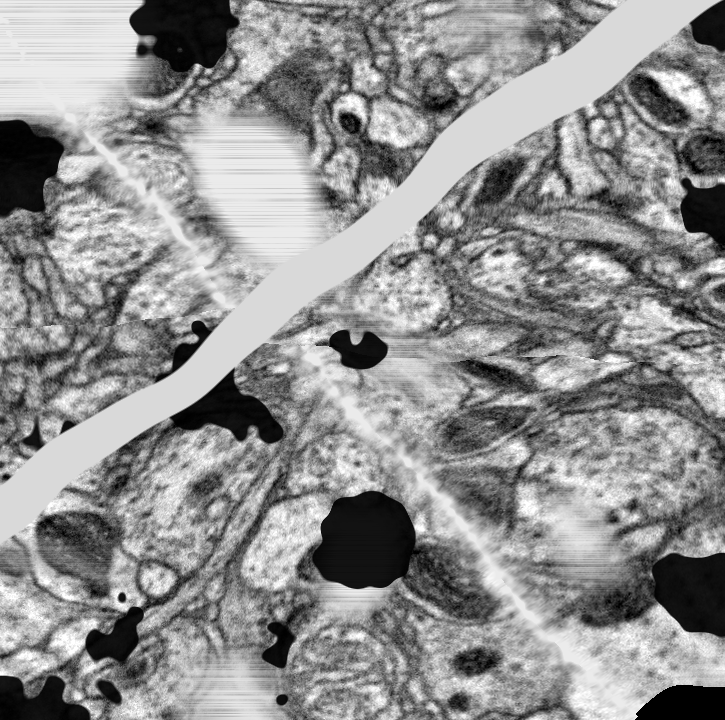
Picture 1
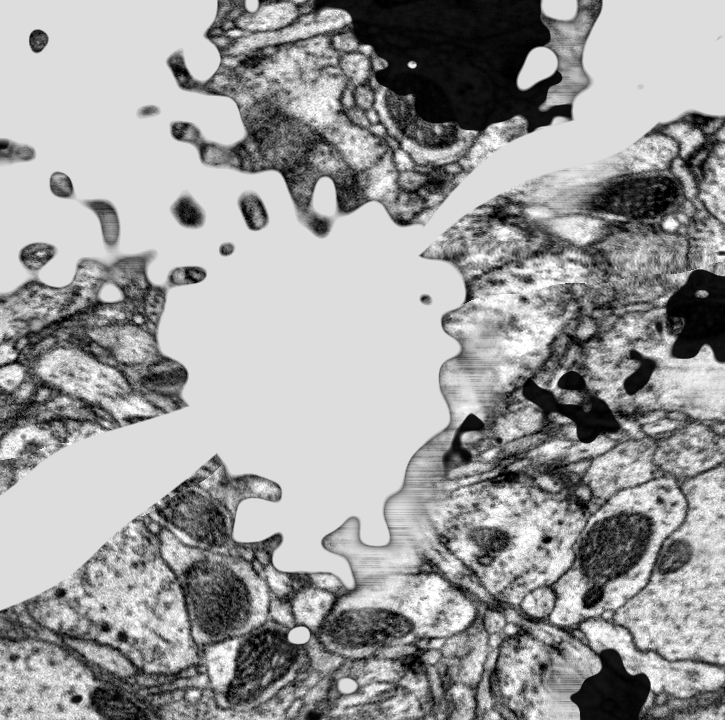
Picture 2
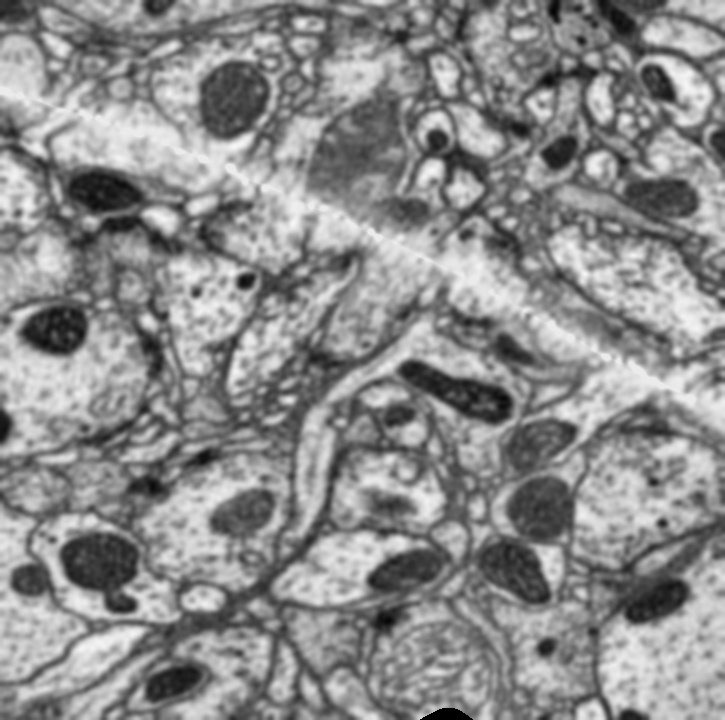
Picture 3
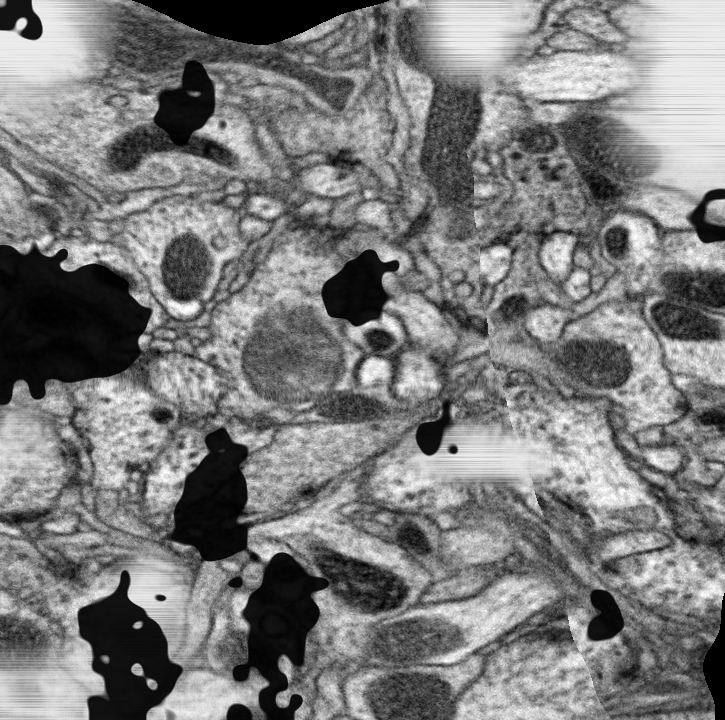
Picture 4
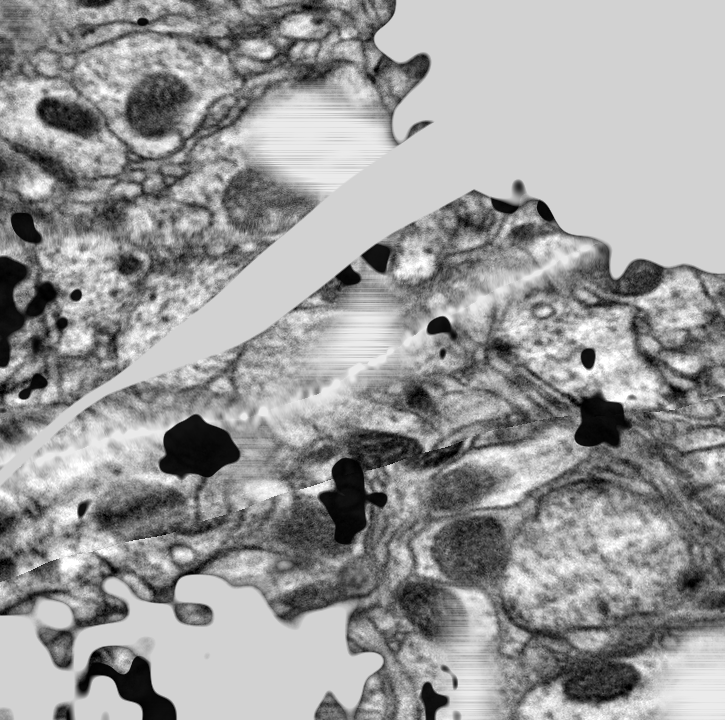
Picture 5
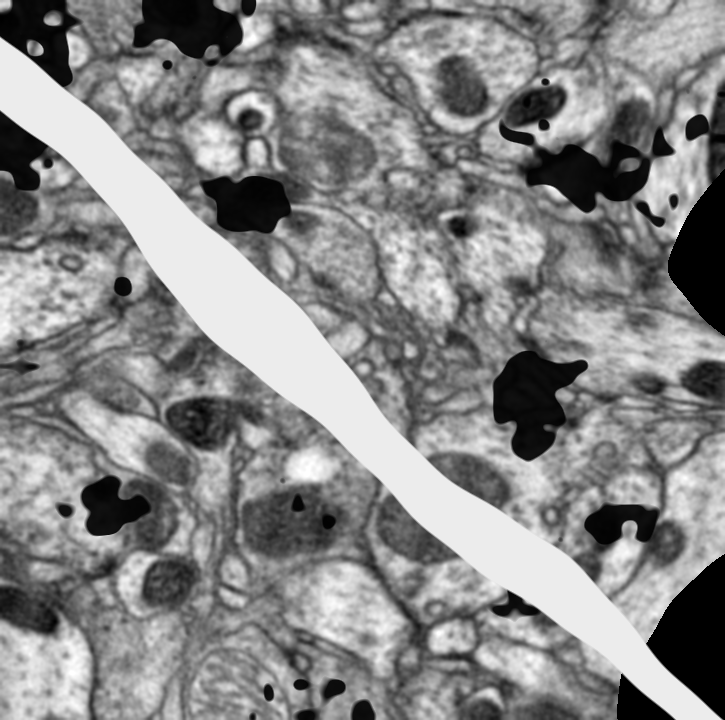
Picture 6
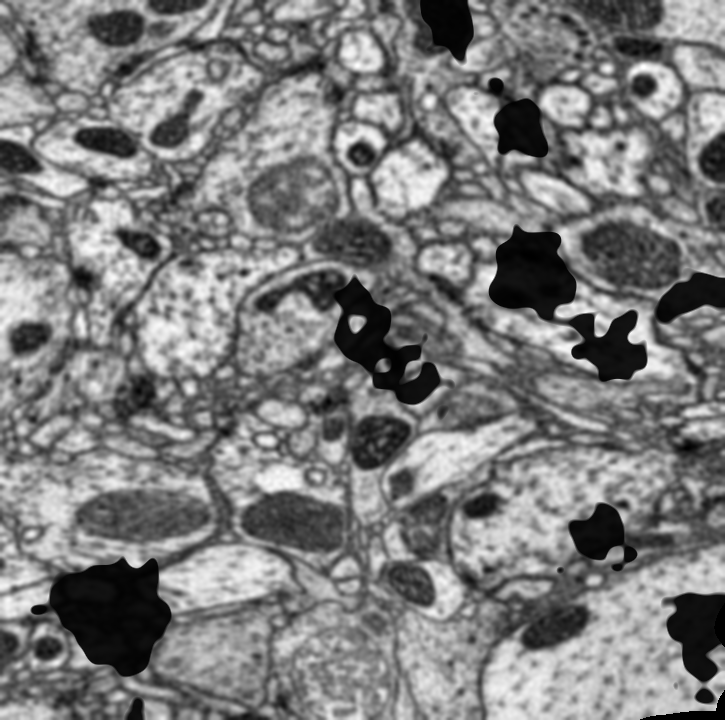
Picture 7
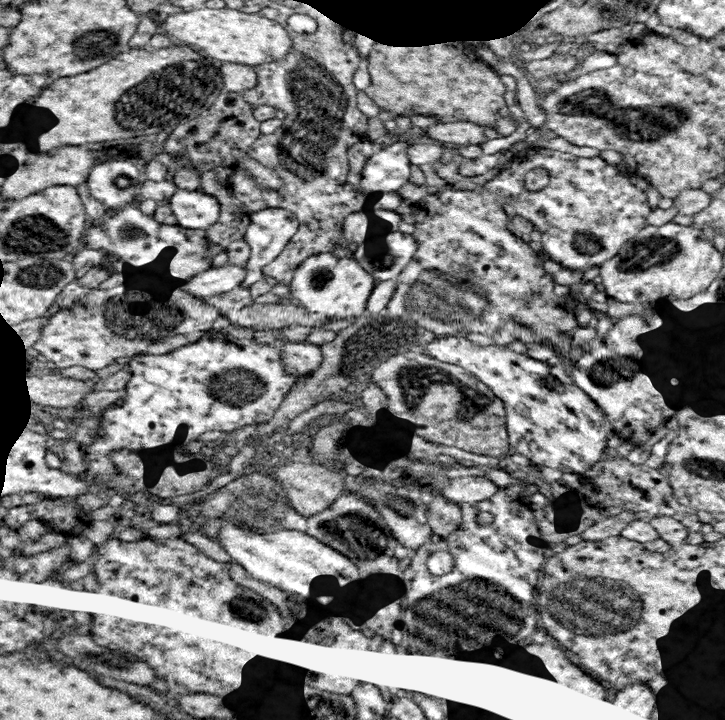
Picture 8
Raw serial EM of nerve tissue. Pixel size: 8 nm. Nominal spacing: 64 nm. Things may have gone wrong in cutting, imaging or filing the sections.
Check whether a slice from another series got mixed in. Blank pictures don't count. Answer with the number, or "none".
none

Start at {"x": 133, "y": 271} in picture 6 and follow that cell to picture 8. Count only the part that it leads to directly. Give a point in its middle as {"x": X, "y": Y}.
{"x": 301, "y": 359}

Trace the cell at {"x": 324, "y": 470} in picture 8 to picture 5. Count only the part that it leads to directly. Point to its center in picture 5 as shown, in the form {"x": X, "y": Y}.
{"x": 455, "y": 411}

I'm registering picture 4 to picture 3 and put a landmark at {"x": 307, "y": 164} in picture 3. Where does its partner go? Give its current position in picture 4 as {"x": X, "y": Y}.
{"x": 241, "y": 344}

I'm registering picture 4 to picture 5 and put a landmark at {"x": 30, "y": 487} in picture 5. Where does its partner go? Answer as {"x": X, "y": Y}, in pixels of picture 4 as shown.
{"x": 51, "y": 609}

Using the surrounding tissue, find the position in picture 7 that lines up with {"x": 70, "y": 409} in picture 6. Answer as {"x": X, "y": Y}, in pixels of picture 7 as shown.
{"x": 525, "y": 429}

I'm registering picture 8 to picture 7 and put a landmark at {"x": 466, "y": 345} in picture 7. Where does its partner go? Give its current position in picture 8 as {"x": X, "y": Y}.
{"x": 269, "y": 441}

